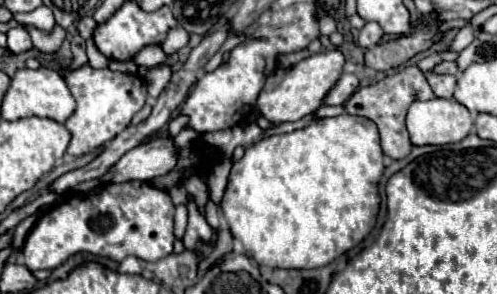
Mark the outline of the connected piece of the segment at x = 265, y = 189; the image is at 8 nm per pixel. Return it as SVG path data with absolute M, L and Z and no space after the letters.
M338 115L338 117L326 117L326 119L316 119L312 125L306 129L298 129L292 133L282 133L282 135L272 135L266 137L252 147L246 149L244 157L232 165L230 177L228 177L228 187L224 193L224 199L220 203L222 215L226 217L232 235L244 245L246 253L258 263L258 265L268 265L268 267L288 267L288 269L308 269L308 267L322 267L332 263L336 257L346 253L348 249L356 247L376 225L376 215L380 209L380 193L378 193L378 181L384 173L384 153L380 147L378 139L378 129L376 125L366 119L366 117L356 117L356 115Z

